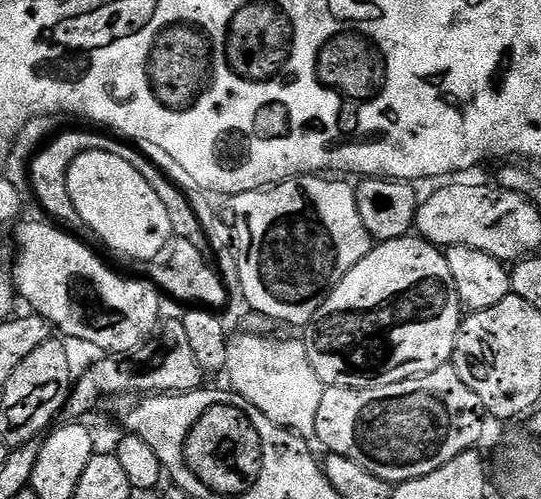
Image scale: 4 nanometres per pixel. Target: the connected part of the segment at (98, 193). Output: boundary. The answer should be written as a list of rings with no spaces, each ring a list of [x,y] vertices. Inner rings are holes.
[[[79,153],[79,157],[71,161],[71,169],[67,169],[67,193],[72,214],[76,218],[78,215],[111,250],[118,251],[129,259],[156,260],[174,238],[171,217],[167,217],[167,205],[163,205],[159,193],[155,193],[152,182],[145,179],[143,173],[135,169],[135,165],[123,161],[123,157],[115,157],[115,153]]]

